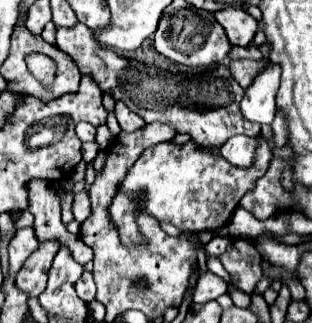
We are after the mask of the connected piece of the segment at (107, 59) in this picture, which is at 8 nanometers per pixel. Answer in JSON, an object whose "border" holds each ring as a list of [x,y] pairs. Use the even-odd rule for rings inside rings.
{"border":[[[79,22],[71,28],[57,26],[57,46],[75,60],[81,74],[95,76],[103,92],[111,92],[115,100],[125,102],[145,122],[171,124],[177,132],[189,134],[199,146],[219,148],[235,134],[261,134],[261,126],[249,122],[241,114],[239,102],[243,98],[243,88],[231,78],[231,72],[225,64],[215,66],[213,70],[197,72],[169,72],[155,66],[145,66],[143,62],[121,58],[113,50],[101,46],[95,38],[95,32]]]}

